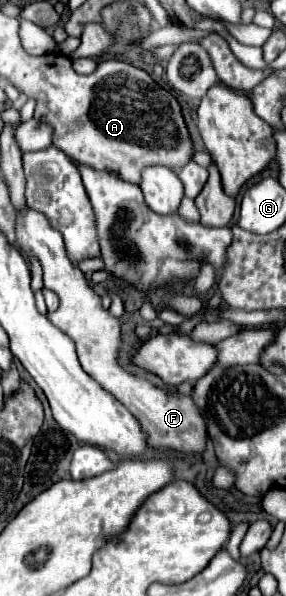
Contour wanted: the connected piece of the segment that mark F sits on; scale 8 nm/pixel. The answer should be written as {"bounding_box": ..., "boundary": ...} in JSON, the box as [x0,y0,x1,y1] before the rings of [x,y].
{"bounding_box":[17,210,207,454],"boundary":[[[35,210],[17,214],[17,246],[25,256],[35,254],[39,258],[43,266],[45,288],[53,290],[61,300],[59,308],[53,314],[47,314],[47,318],[75,342],[81,368],[105,390],[109,390],[135,418],[139,418],[143,430],[149,434],[149,446],[201,454],[207,446],[207,426],[195,402],[175,390],[159,390],[147,380],[137,378],[119,366],[117,352],[121,346],[121,322],[101,306],[101,296],[89,288],[83,272],[71,264],[65,254],[61,234],[51,228],[43,214]]]}

